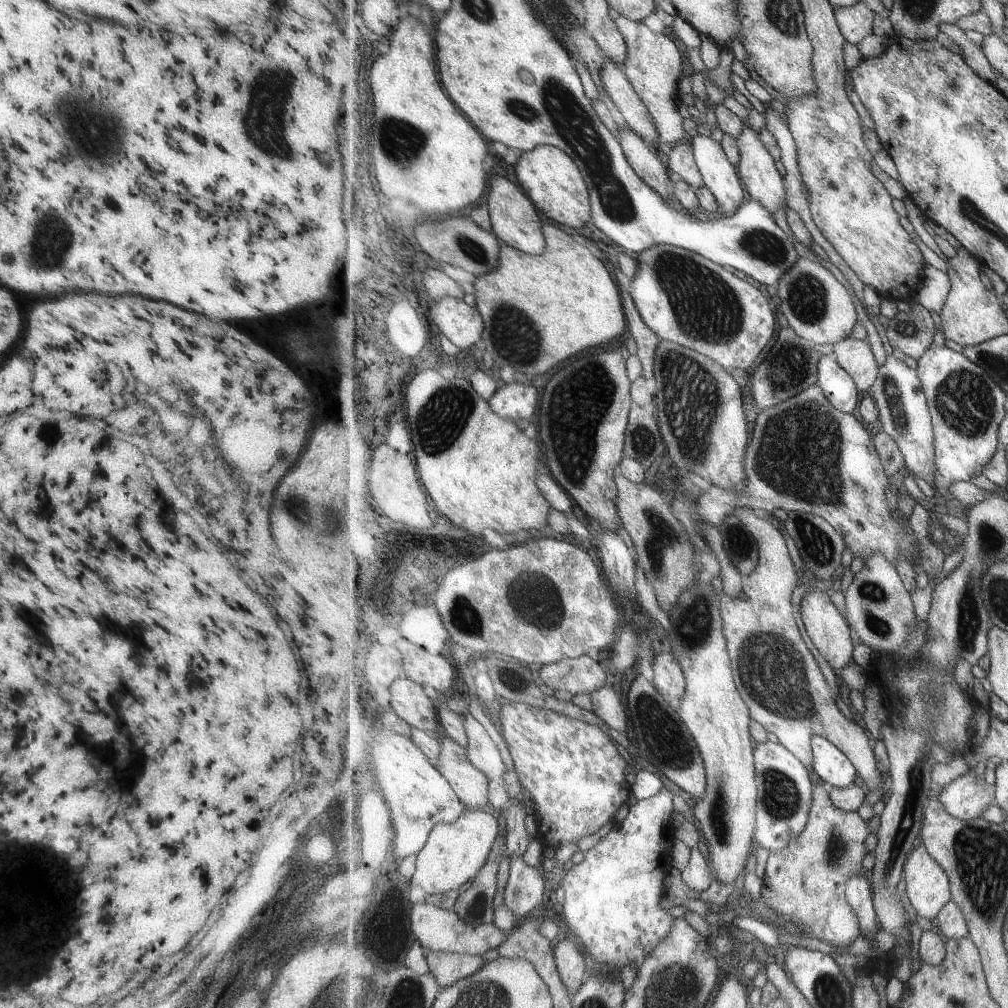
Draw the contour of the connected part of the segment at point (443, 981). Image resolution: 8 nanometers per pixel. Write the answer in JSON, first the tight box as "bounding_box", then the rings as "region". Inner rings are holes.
{"bounding_box":[428,951,487,988],"region":[[[432,951],[428,956],[429,973],[433,973],[442,988],[475,974],[487,964],[481,955]]]}

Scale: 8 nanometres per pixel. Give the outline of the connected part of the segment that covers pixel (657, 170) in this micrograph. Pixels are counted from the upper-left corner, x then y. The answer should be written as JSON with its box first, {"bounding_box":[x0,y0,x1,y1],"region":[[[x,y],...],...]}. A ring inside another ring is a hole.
{"bounding_box":[621,128,673,203],"region":[[[621,128],[621,143],[625,154],[632,164],[633,170],[649,185],[656,190],[667,203],[671,203],[671,189],[673,184],[669,180],[667,167],[663,166],[657,150],[651,148],[633,129]]]}

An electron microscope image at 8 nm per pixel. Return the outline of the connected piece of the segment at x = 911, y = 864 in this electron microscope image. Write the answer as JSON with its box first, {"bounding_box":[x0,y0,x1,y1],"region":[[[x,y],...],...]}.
{"bounding_box":[904,841,952,920],"region":[[[921,841],[906,860],[904,878],[913,908],[927,920],[937,918],[941,909],[952,900],[948,872]]]}

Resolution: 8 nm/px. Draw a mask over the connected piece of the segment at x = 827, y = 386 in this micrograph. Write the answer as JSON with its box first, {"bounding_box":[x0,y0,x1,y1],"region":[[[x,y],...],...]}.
{"bounding_box":[818,355,861,413],"region":[[[822,355],[818,370],[819,386],[839,410],[851,413],[858,408],[861,392],[857,383],[833,356]]]}

